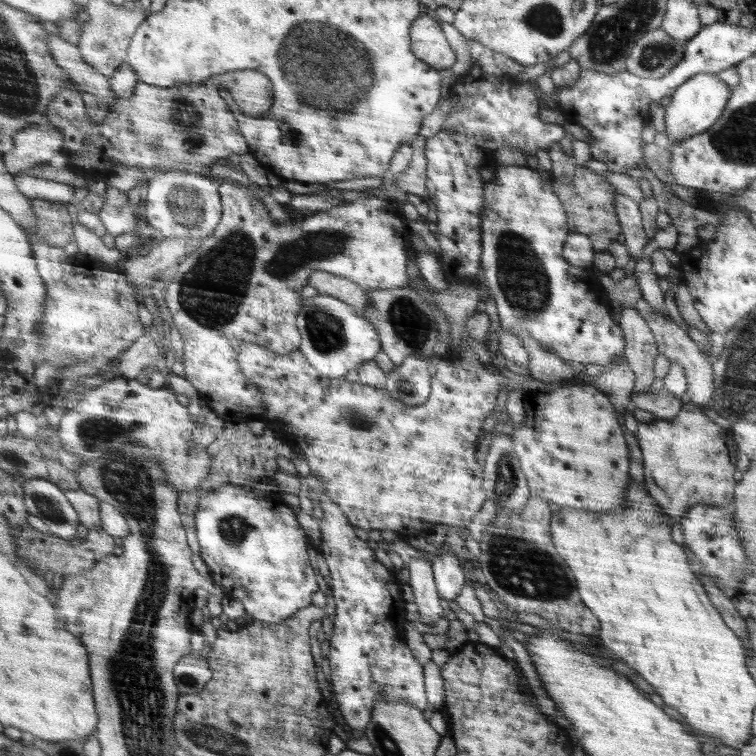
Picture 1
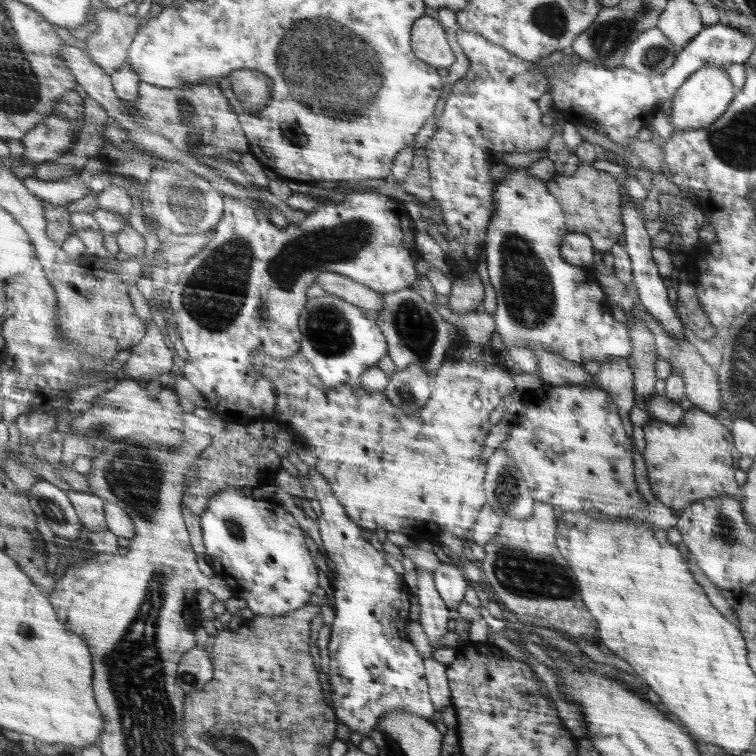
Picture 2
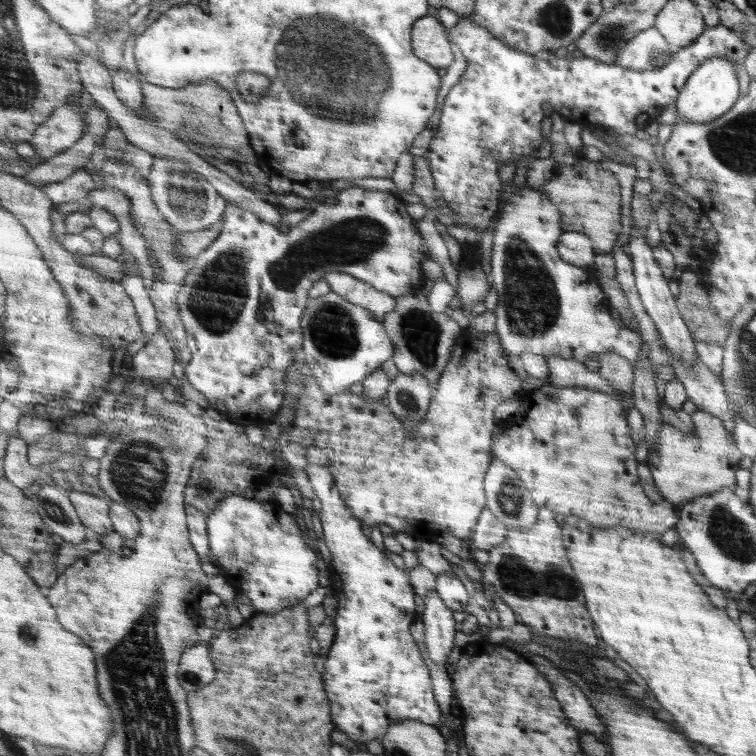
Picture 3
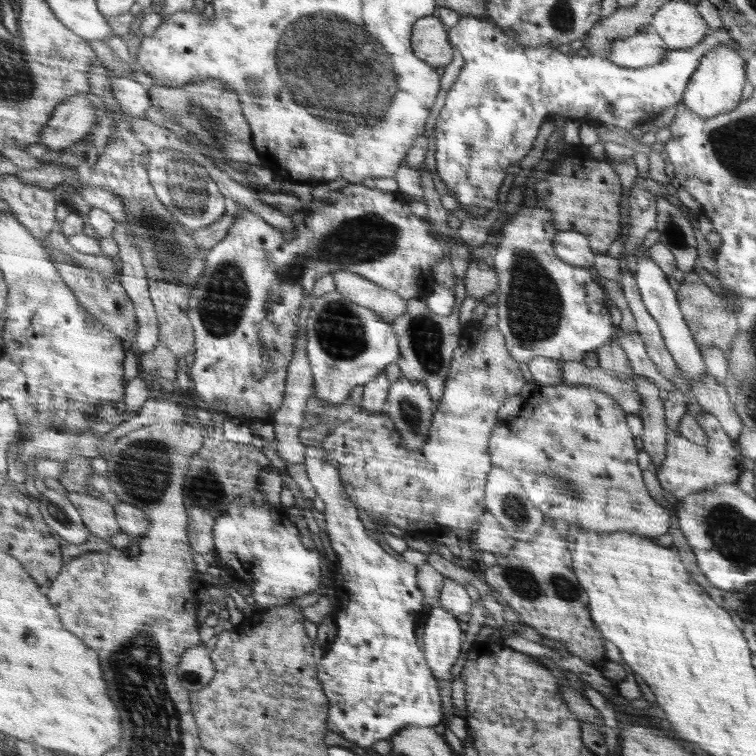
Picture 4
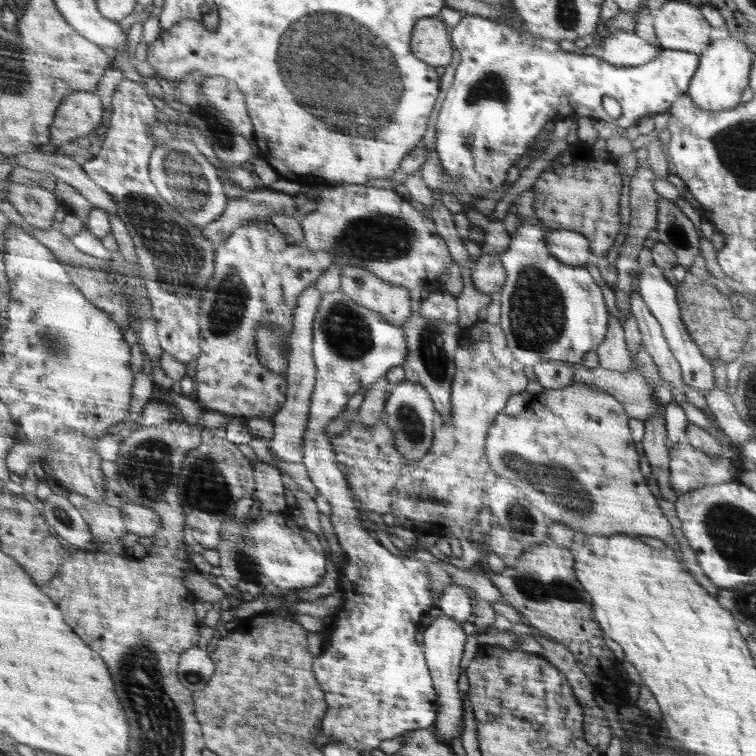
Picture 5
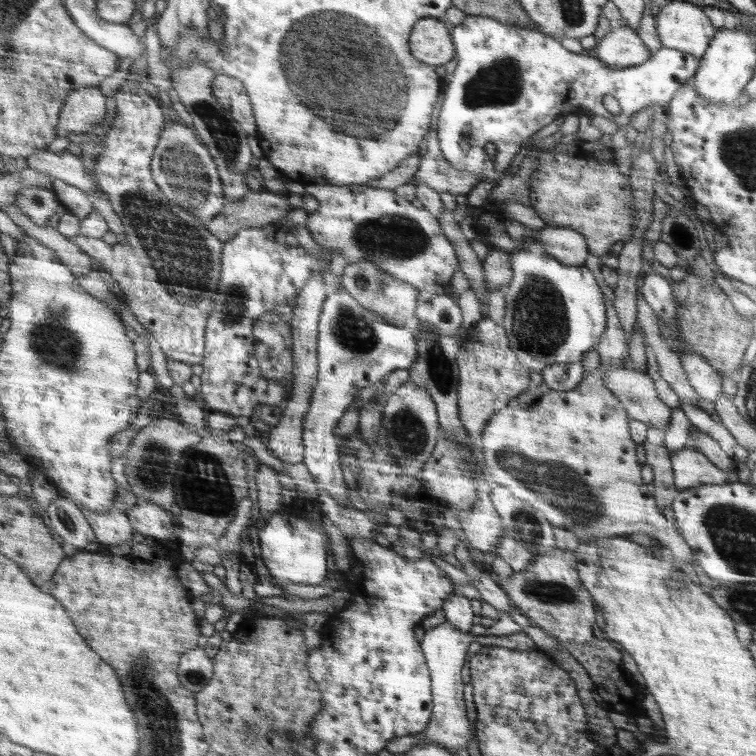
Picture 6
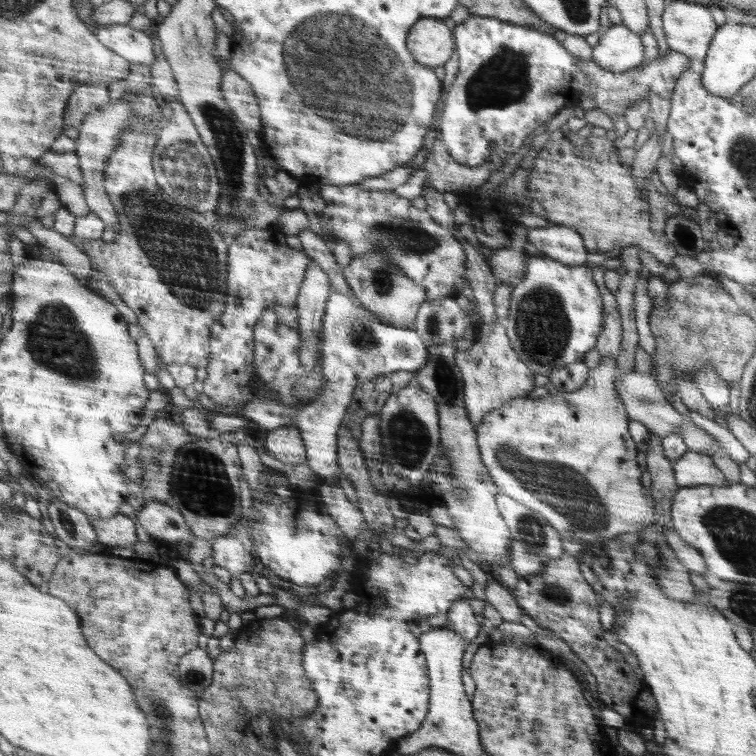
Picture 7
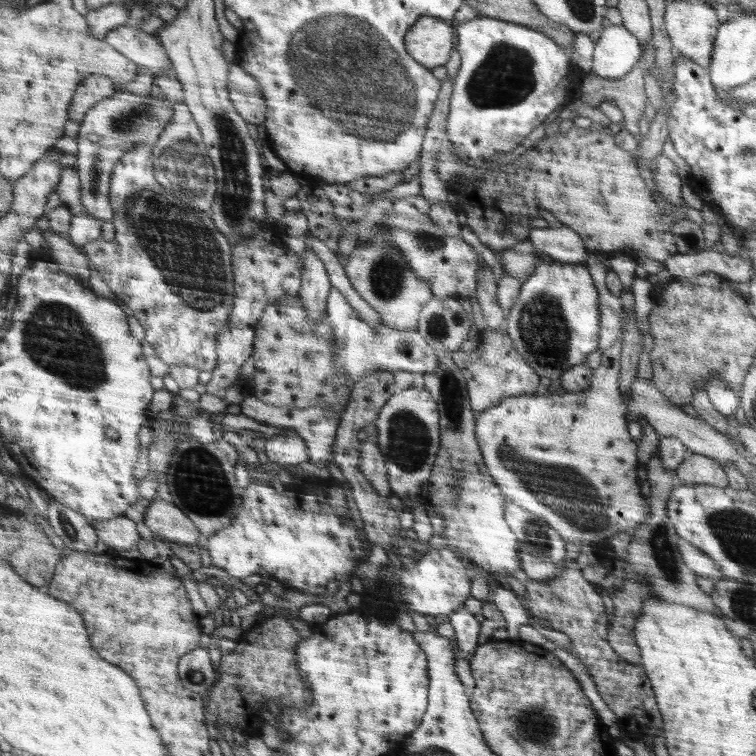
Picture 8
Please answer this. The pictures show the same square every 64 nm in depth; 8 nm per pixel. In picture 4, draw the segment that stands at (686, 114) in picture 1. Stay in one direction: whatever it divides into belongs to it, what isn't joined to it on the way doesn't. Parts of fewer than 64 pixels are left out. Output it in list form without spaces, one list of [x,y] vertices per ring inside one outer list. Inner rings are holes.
[[[737,43],[731,46],[719,46],[703,57],[699,69],[692,76],[684,92],[683,100],[686,108],[696,114],[710,118],[739,107],[741,103],[744,82],[747,79],[747,61],[750,53],[742,49]]]

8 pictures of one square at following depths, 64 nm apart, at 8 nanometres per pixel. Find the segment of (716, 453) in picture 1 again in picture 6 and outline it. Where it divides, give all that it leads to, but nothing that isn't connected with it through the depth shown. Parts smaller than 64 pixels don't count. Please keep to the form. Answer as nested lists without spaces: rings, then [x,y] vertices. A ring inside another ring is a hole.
[[[684,447],[671,453],[671,465],[675,473],[676,488],[681,491],[707,484],[722,484],[730,474],[712,464],[708,457],[692,447]]]

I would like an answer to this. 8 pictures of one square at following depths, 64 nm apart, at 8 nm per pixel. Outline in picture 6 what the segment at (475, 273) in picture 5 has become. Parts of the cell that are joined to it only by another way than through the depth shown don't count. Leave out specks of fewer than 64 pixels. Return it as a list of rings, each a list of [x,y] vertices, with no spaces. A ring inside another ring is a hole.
[[[502,249],[490,250],[484,260],[482,260],[482,269],[484,269],[484,281],[488,283],[488,291],[494,289],[506,288],[512,280],[512,263],[510,263],[511,251]]]

